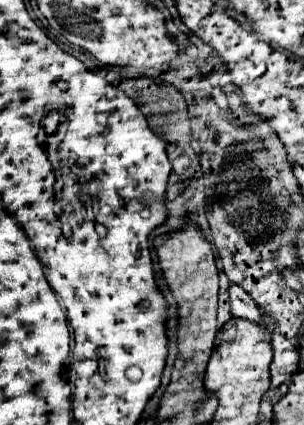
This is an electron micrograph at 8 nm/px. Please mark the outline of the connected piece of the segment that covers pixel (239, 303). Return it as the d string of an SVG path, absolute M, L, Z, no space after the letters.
M237 284L229 286L229 302L231 302L231 314L233 316L245 316L253 322L259 320L255 302L251 300L251 296L241 286L237 286Z

